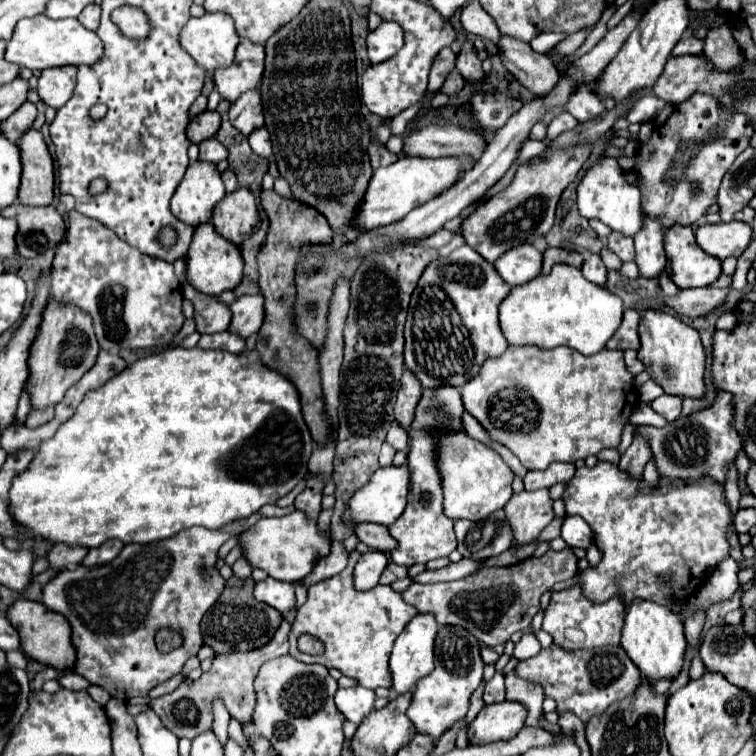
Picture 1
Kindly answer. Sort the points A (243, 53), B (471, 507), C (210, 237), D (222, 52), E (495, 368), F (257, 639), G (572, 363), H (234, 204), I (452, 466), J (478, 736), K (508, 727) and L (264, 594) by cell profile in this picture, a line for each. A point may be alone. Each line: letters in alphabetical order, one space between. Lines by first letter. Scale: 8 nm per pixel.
A
B I
C
D
E G
F
H
J K
L

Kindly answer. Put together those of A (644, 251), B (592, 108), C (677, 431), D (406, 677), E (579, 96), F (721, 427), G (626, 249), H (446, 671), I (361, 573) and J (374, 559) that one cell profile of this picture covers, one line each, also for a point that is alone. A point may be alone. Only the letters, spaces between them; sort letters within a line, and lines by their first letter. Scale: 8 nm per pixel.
A
B E
C F
D
G
H
I J

